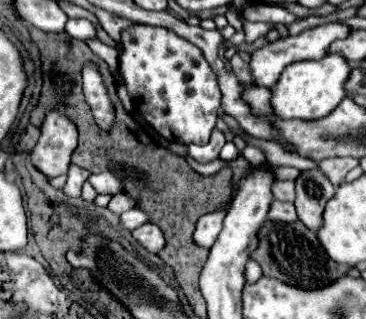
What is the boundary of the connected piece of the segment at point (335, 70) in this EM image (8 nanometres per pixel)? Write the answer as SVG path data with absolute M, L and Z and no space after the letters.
M326 55L318 61L300 61L288 65L278 83L272 87L272 113L278 119L302 119L314 121L332 113L344 99L344 79L348 79L350 65L340 55Z

